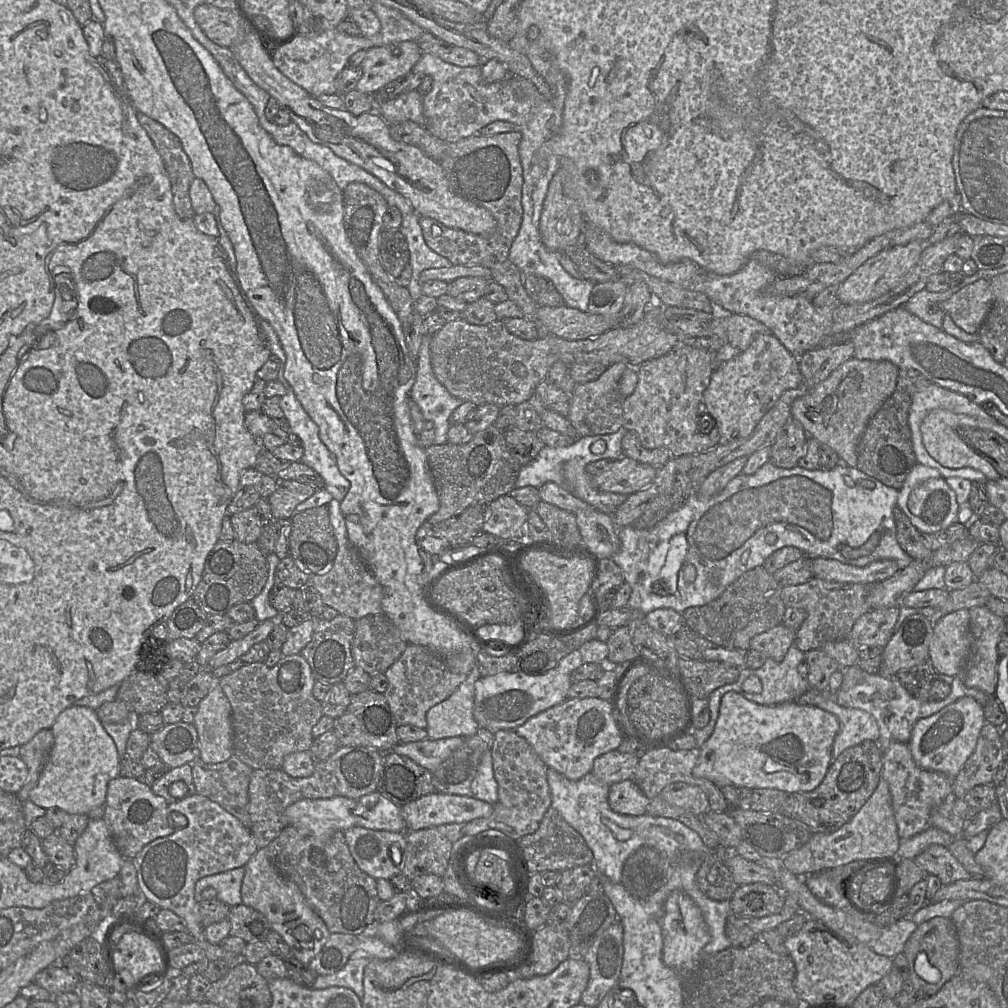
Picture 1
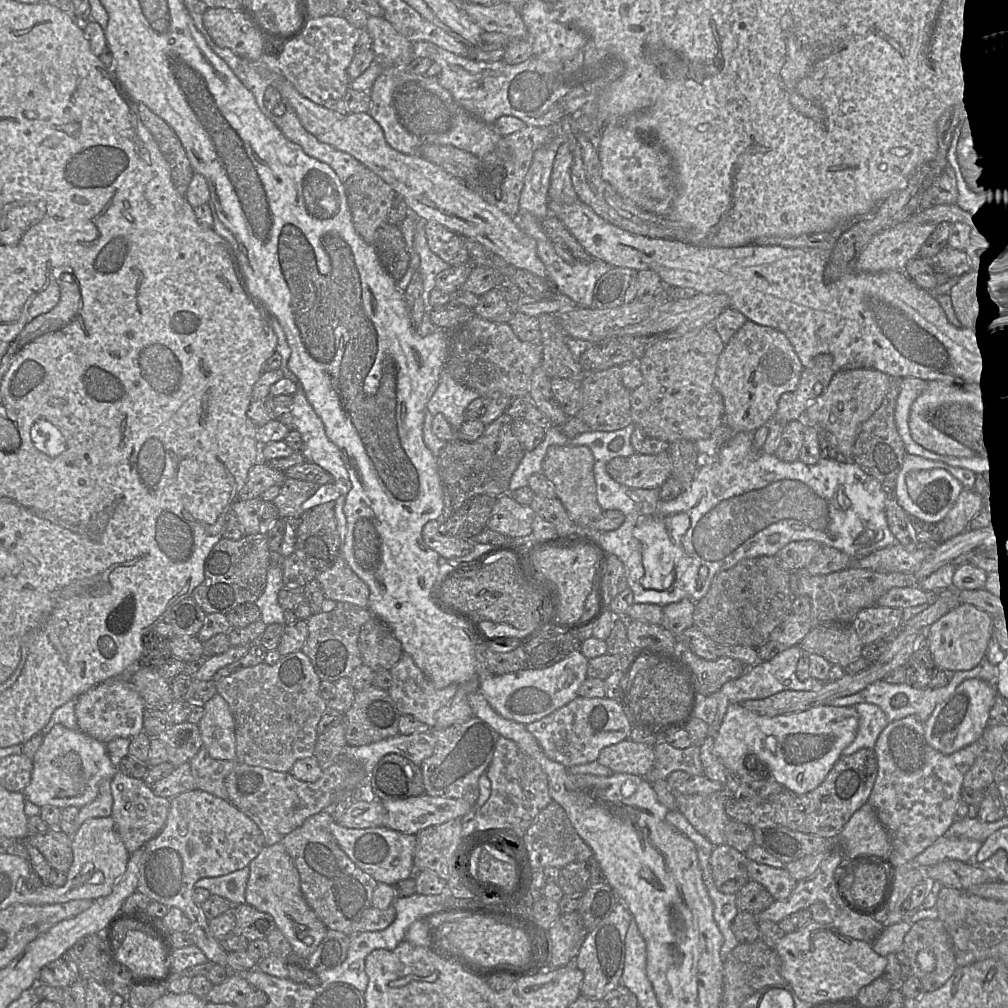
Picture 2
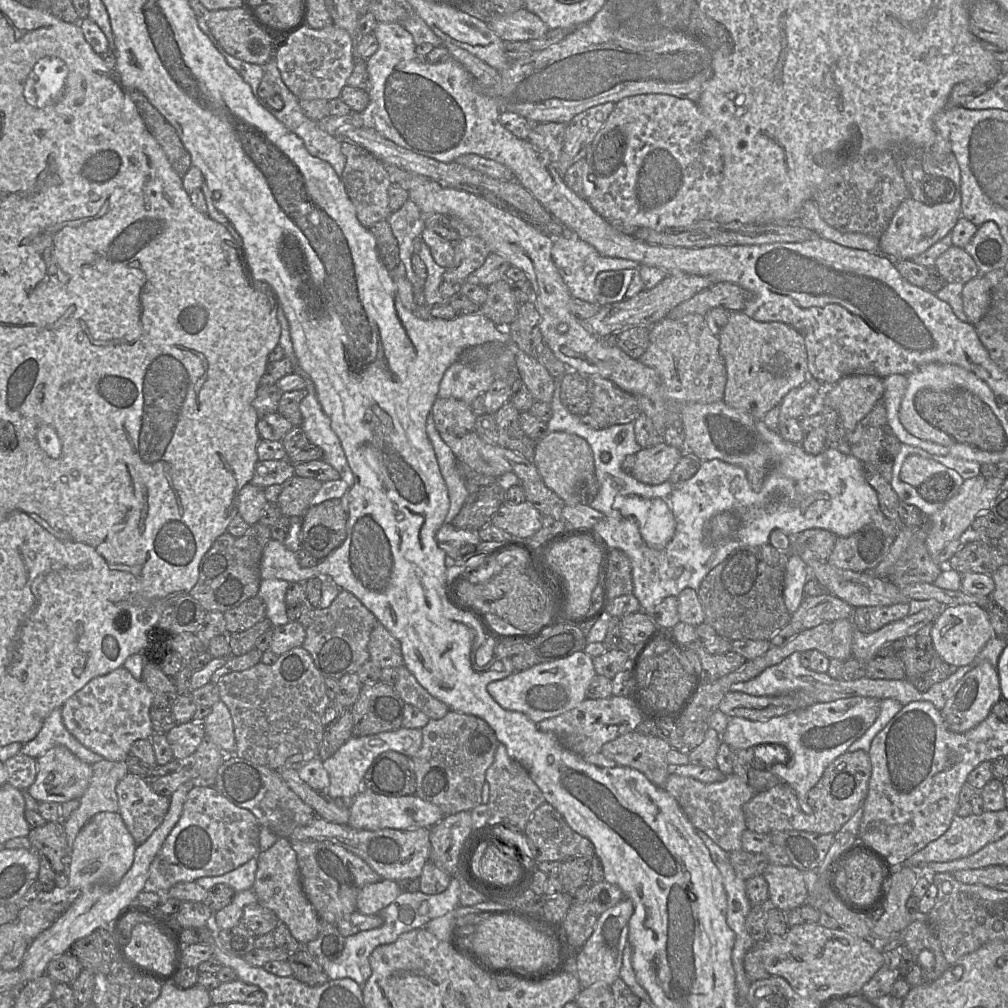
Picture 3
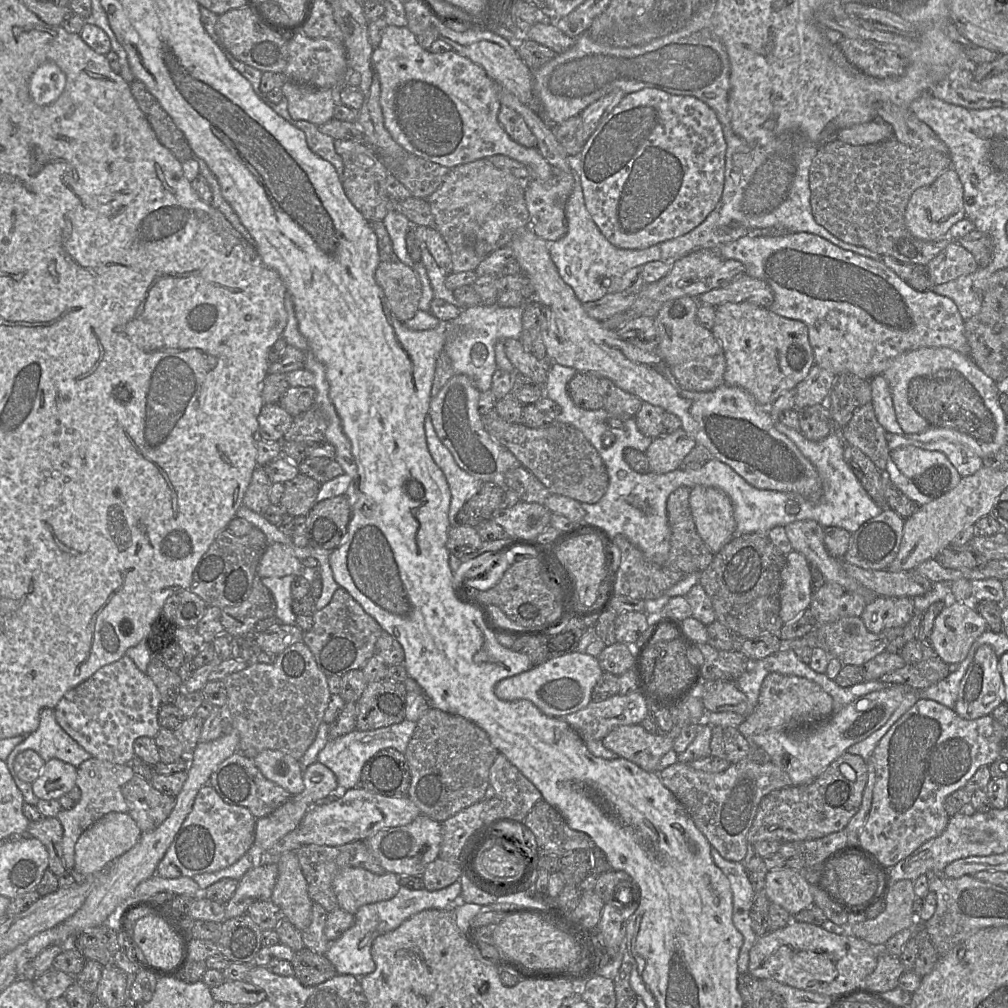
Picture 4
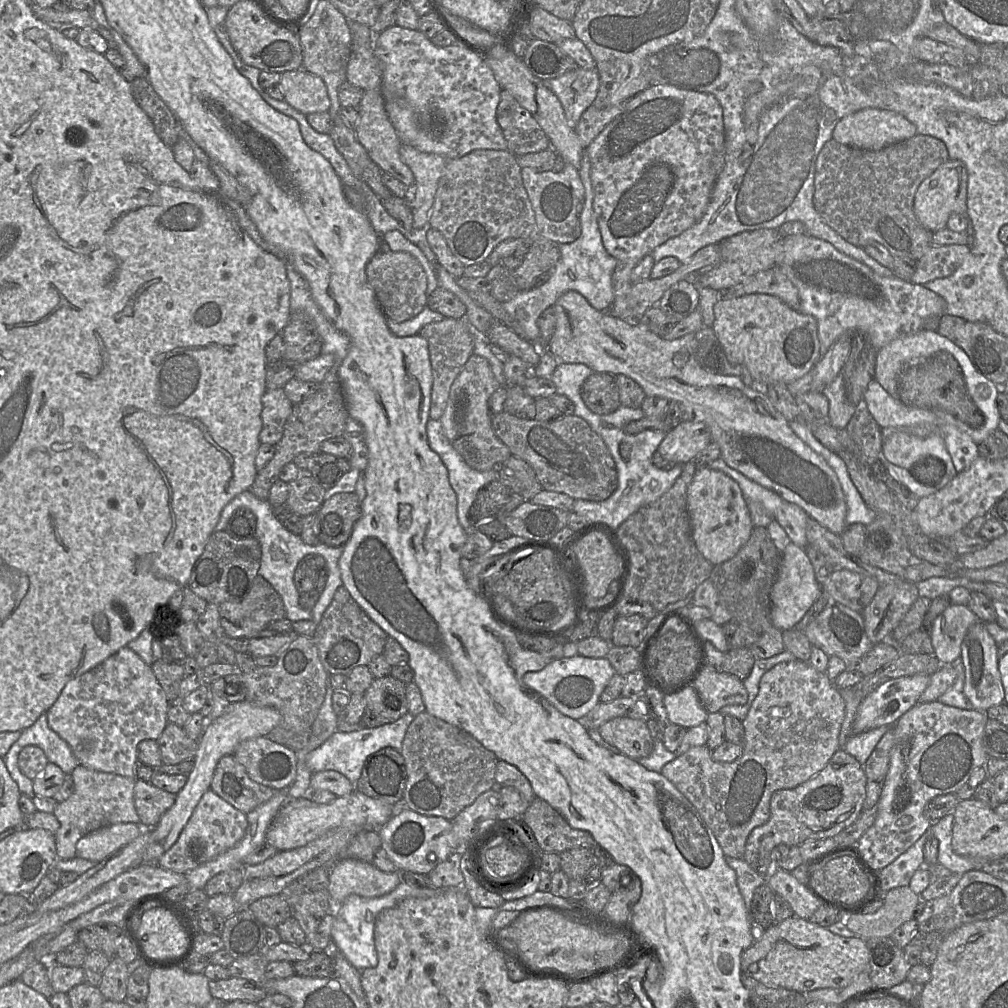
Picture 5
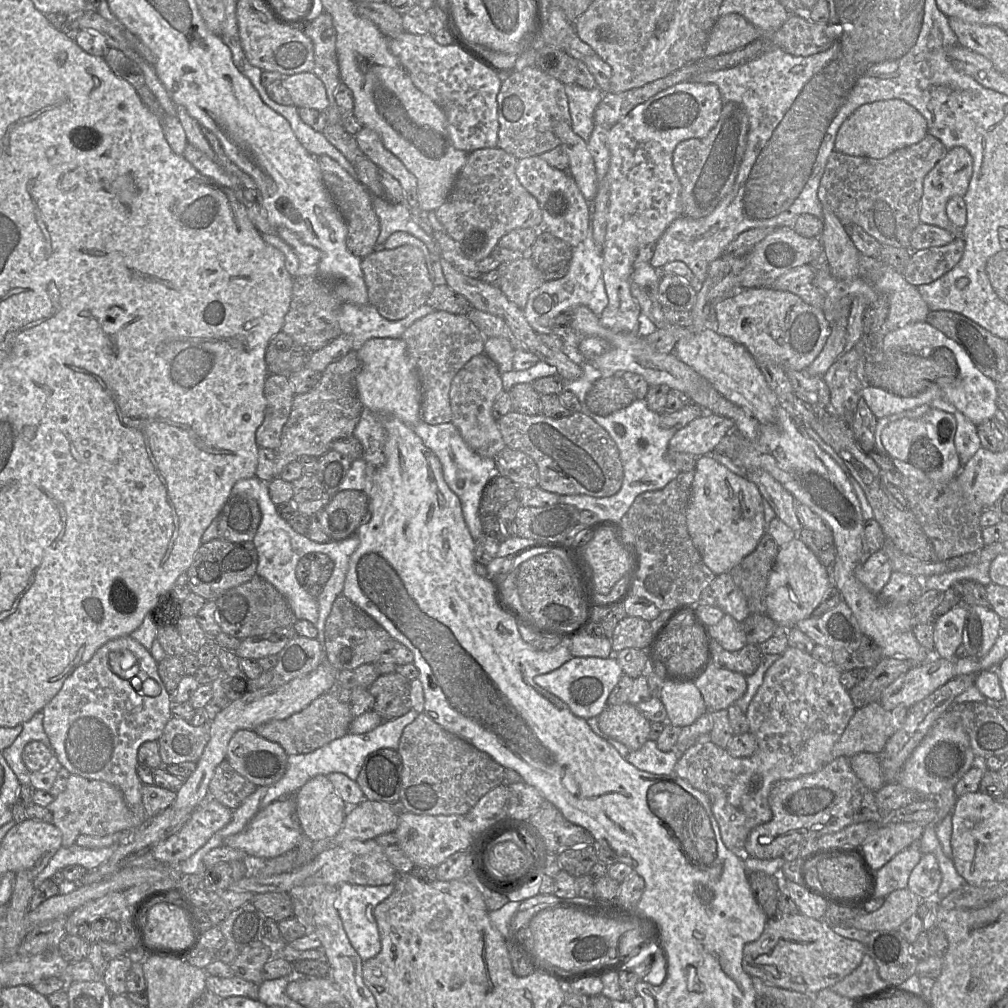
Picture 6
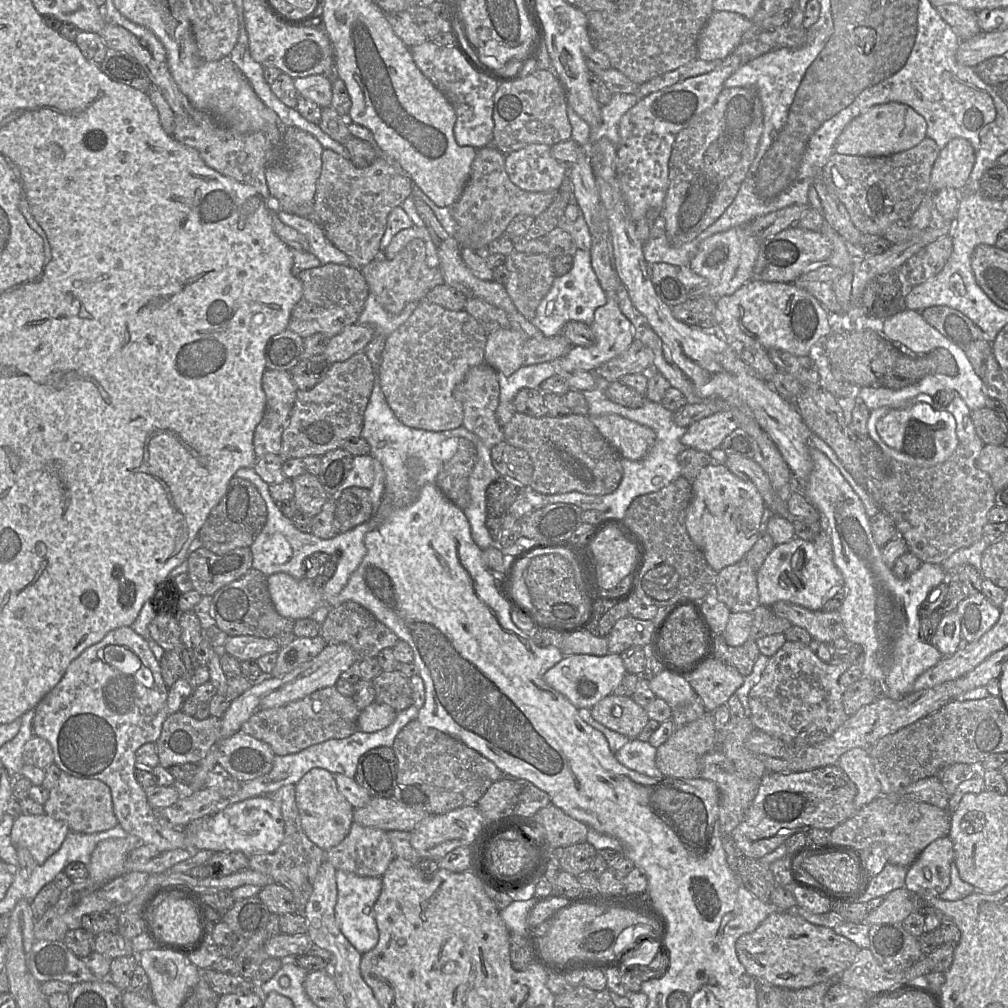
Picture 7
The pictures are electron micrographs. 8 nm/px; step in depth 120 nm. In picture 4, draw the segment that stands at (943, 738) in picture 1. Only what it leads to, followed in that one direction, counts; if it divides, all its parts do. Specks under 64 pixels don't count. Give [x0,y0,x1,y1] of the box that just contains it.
[953,645,1003,719]

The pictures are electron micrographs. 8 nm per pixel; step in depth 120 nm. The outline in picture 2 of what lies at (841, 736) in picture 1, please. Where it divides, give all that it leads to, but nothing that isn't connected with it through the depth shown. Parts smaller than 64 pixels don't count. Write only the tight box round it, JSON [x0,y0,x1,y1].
[842,703,889,756]

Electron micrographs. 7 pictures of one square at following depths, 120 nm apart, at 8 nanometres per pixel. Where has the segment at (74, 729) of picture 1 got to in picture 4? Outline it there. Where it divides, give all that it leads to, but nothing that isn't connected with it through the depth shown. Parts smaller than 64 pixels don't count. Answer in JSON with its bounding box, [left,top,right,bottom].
[31,759,77,800]

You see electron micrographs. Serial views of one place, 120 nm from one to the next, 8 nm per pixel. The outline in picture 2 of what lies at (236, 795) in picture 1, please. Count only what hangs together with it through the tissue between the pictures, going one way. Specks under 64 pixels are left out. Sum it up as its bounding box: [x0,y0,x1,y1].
[189,746,238,800]

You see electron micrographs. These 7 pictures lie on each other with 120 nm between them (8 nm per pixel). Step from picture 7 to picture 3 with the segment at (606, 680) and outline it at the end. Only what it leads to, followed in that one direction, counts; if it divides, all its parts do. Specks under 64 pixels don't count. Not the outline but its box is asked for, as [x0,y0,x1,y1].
[487,650,596,723]

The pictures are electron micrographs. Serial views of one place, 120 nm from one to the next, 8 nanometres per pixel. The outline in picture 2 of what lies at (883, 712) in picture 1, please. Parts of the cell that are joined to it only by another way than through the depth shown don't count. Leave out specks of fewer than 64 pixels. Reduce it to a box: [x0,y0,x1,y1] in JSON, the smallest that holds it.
[829,655,997,723]

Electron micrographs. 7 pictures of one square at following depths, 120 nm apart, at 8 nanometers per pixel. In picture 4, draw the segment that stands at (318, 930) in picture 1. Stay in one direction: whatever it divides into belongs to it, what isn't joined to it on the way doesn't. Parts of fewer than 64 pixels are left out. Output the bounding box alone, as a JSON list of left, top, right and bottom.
[270,851,313,932]

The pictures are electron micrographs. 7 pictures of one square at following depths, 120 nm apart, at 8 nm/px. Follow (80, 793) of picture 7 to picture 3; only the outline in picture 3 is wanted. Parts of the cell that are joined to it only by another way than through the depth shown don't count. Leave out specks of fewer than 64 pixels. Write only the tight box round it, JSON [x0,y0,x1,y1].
[62,759,128,855]

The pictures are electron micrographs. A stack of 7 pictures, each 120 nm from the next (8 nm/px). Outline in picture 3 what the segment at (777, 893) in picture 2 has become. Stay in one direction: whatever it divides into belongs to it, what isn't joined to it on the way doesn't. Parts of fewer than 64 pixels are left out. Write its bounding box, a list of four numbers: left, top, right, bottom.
[762,863,808,913]

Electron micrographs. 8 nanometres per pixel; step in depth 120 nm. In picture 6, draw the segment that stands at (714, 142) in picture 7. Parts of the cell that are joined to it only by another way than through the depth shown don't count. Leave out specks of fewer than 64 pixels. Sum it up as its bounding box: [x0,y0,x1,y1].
[673,102,749,216]

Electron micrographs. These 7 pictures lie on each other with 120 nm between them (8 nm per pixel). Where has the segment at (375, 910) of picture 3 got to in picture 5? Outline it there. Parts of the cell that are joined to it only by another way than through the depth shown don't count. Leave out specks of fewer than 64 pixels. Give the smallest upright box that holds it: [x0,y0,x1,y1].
[327,859,401,905]

